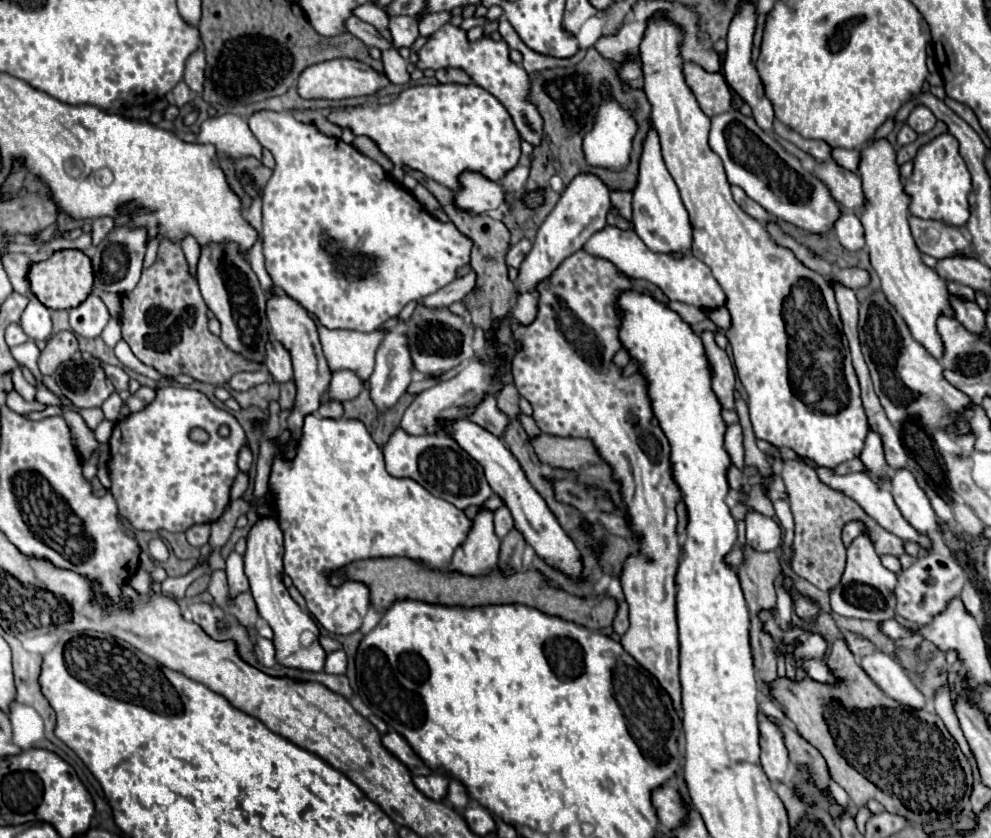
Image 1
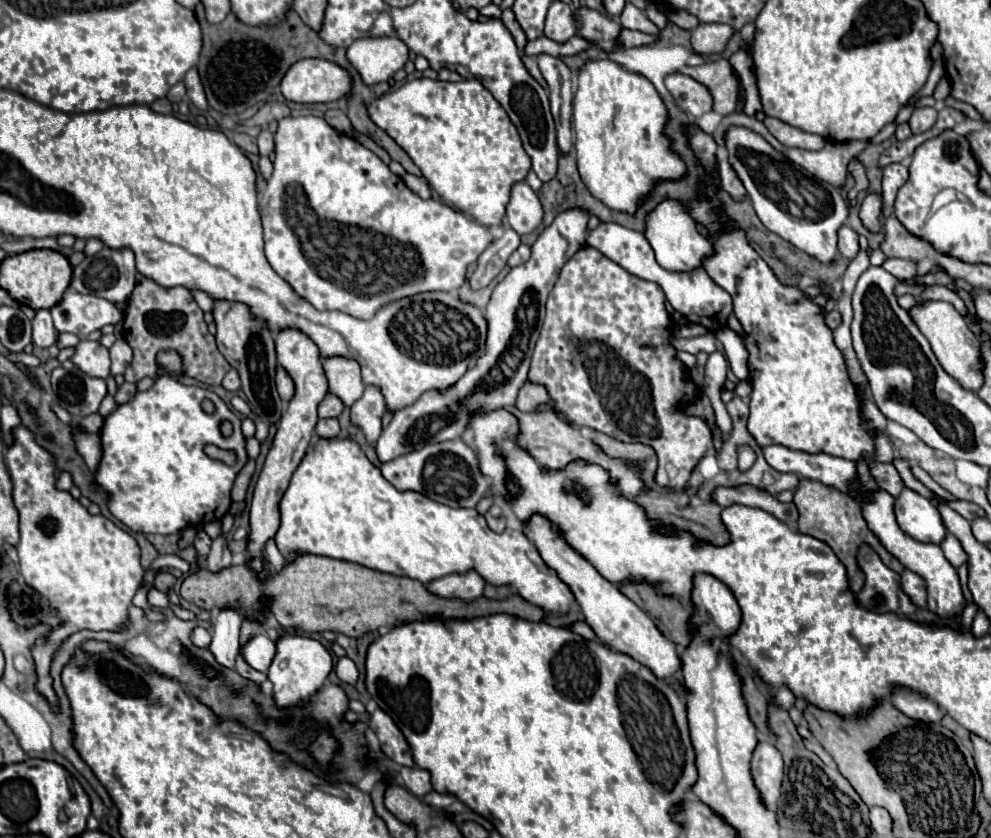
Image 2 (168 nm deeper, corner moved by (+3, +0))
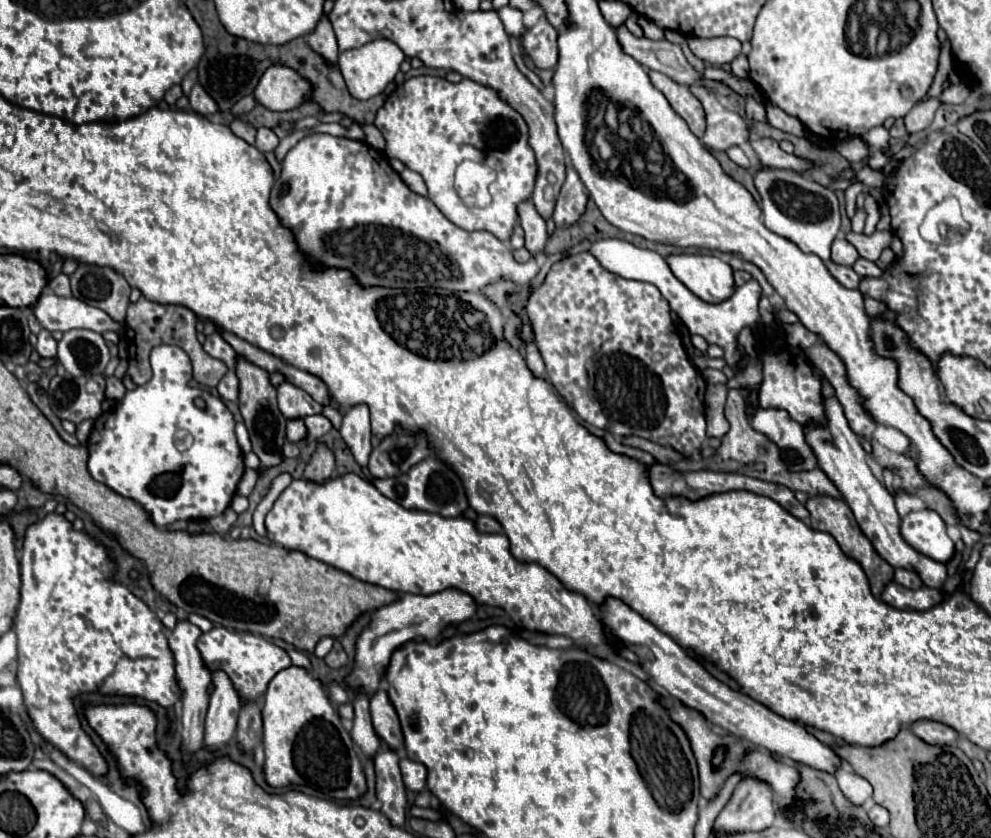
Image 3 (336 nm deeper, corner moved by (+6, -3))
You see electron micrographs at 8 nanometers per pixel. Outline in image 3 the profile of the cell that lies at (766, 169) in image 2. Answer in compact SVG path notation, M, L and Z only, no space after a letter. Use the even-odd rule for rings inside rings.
M762 167L756 171L754 175L754 187L760 195L760 207L762 207L762 217L764 217L764 225L776 233L782 235L786 239L790 239L792 243L796 243L804 253L814 253L818 255L824 265L828 267L830 275L836 277L844 287L858 287L860 277L854 273L852 267L846 265L838 265L832 261L830 257L830 245L836 239L838 231L840 231L840 203L838 197L832 189L796 173L790 169L768 169Z

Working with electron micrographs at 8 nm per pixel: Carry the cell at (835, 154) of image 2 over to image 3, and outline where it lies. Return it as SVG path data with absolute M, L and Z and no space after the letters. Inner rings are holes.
M756 139L756 141L752 141L752 147L754 147L758 159L762 161L762 165L792 169L792 171L798 171L798 173L812 169L812 161L798 157L794 153L782 151L780 145L774 139Z

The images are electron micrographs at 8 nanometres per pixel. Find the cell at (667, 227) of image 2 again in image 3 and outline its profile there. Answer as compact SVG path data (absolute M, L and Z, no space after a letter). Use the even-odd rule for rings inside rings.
M672 253L666 263L674 277L704 301L718 303L734 293L732 267L714 255Z

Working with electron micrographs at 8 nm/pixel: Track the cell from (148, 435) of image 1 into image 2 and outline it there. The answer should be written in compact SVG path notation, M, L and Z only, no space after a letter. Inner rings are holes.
M163 350L163 352L159 352L159 354L157 354L157 372L159 372L159 376L155 378L153 386L151 386L149 390L145 390L145 392L137 392L137 396L133 396L133 400L129 400L127 404L117 406L117 410L105 418L103 428L101 428L101 434L99 434L99 436L101 436L103 456L101 456L101 462L99 462L99 466L97 466L95 480L97 480L97 484L101 486L101 490L107 494L107 504L109 504L111 514L113 514L115 518L119 518L123 524L127 524L133 532L145 532L145 534L173 534L173 532L185 530L185 528L195 526L195 524L207 524L207 522L213 522L213 520L221 520L221 518L229 512L229 508L231 508L231 496L229 496L229 494L231 494L231 486L233 486L233 482L235 482L235 476L239 474L239 470L241 470L241 468L245 466L245 462L247 462L245 438L243 438L243 434L241 434L241 420L227 408L227 404L225 404L215 392L205 390L205 388L199 388L199 386L185 386L185 384L181 384L181 382L179 382L179 372L181 372L181 366L183 366L181 362L183 362L183 360L181 360L179 352L175 352L175 350ZM205 398L213 400L213 404L215 404L215 408L217 408L213 416L205 414L203 408L201 408L201 400L205 400ZM223 420L227 420L227 422L233 424L233 434L231 434L231 436L223 436L223 434L221 434L221 428L219 428L219 426L221 426ZM205 444L215 444L215 446L219 446L219 448L235 450L235 452L237 452L237 464L227 466L227 464L223 464L223 462L211 460L211 458L203 452Z

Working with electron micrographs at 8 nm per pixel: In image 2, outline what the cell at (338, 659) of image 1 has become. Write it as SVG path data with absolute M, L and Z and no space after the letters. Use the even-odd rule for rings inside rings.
M339 658L339 662L337 662L337 666L335 666L335 672L337 672L337 676L339 676L339 680L343 680L343 682L347 682L347 684L355 684L357 682L357 678L359 678L359 672L357 672L357 666L353 664L353 660L351 658Z

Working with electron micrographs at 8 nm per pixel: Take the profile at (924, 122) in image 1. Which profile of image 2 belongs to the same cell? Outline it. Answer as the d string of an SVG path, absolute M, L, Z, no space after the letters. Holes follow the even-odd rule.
M921 106L921 108L915 108L911 118L909 118L909 126L913 130L913 134L921 134L925 130L929 130L937 120L937 110L935 108L929 108L929 106Z

